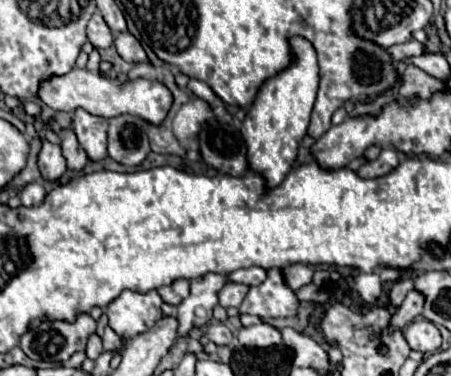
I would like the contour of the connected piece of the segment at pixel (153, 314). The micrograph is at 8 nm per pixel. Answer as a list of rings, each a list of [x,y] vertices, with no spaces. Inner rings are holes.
[[[125,290],[109,304],[109,308],[105,308],[105,312],[109,316],[109,326],[129,340],[149,330],[163,316],[161,304],[163,300],[157,290],[149,290],[145,294]]]

